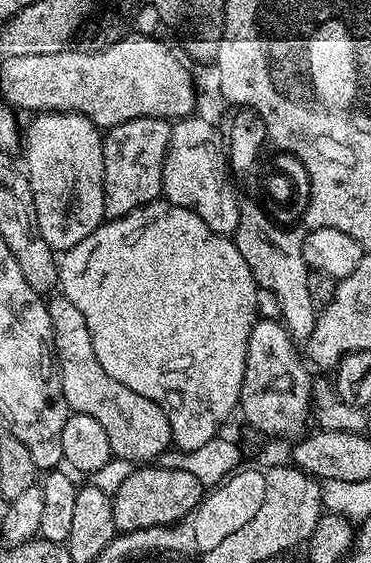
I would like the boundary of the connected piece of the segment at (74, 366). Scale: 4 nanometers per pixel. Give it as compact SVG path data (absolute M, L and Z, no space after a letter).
M54 297L48 302L54 329L54 352L58 374L62 378L64 400L71 411L92 416L92 420L104 427L110 453L115 459L123 458L126 462L134 462L130 464L150 464L158 460L162 453L171 449L174 440L164 408L148 400L148 396L132 392L132 388L127 388L125 384L120 384L120 380L104 372L100 360L96 360L96 348L92 348L92 332L88 332L88 323L84 321L80 308L76 308L72 300Z

